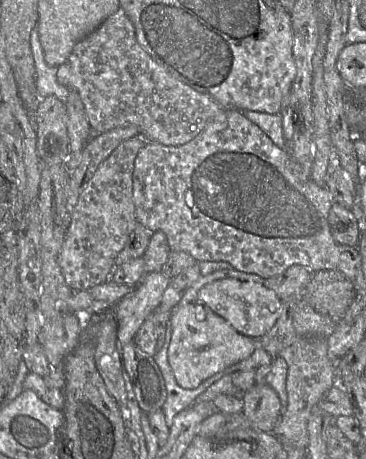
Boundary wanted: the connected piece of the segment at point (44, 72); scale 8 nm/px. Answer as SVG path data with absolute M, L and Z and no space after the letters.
M37 27L31 33L30 44L35 62L36 87L39 97L43 99L47 96L55 96L67 107L70 90L58 82L58 68L51 67L45 62Z

